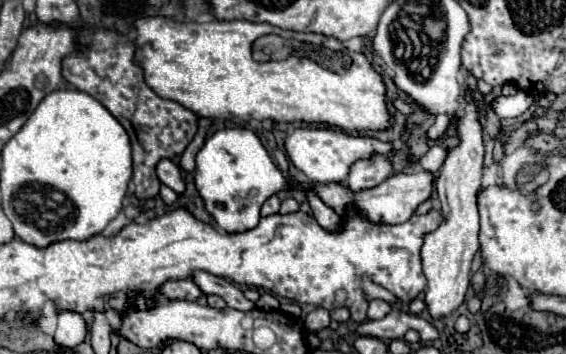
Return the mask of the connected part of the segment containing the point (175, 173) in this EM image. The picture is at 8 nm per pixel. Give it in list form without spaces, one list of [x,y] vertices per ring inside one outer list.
[[[167,158],[159,160],[159,164],[157,164],[155,170],[157,170],[159,180],[161,180],[163,184],[167,184],[169,188],[173,188],[177,194],[181,194],[181,192],[185,190],[185,184],[183,184],[183,180],[181,180],[181,172],[179,172],[179,168],[177,168],[171,160],[167,160]]]

